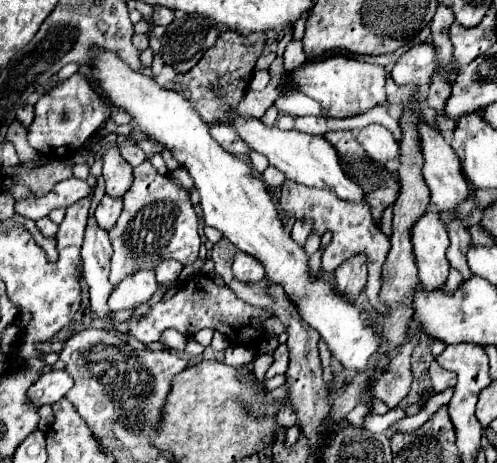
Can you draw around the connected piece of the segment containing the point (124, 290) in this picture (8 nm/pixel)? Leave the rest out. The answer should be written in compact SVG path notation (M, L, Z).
M154 270L134 272L132 276L124 278L108 298L108 306L112 312L130 310L146 304L158 292L158 280Z

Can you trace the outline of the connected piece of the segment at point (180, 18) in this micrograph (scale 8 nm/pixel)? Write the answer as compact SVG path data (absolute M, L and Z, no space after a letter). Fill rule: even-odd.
M176 12L174 22L166 28L162 38L162 60L178 74L188 72L218 38L216 22L198 16Z

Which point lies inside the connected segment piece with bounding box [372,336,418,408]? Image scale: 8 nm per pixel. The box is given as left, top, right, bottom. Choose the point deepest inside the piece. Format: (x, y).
(392, 386)

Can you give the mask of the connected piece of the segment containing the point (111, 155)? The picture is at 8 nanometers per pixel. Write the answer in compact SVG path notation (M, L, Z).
M118 146L104 148L100 152L102 158L102 176L106 180L106 194L108 196L124 196L132 186L132 166L120 156Z

